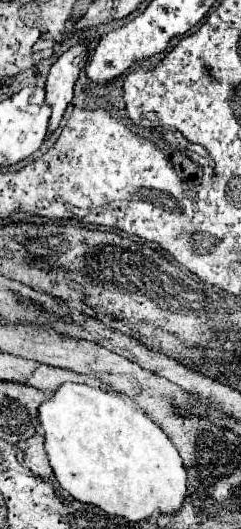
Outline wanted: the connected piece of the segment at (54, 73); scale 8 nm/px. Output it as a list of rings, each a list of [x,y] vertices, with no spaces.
[[[76,44],[68,52],[64,52],[50,68],[50,74],[46,78],[46,104],[52,108],[50,124],[48,124],[48,134],[46,138],[52,136],[52,132],[60,126],[60,120],[72,102],[72,90],[78,80],[80,70],[84,68],[88,60],[88,50],[86,44]]]

